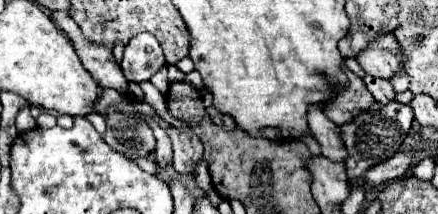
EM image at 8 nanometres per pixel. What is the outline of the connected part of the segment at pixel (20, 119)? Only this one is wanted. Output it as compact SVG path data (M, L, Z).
M22 109L22 111L18 113L18 117L16 117L16 127L18 127L20 133L22 133L22 131L30 131L30 129L36 127L36 119L30 115L30 109Z

